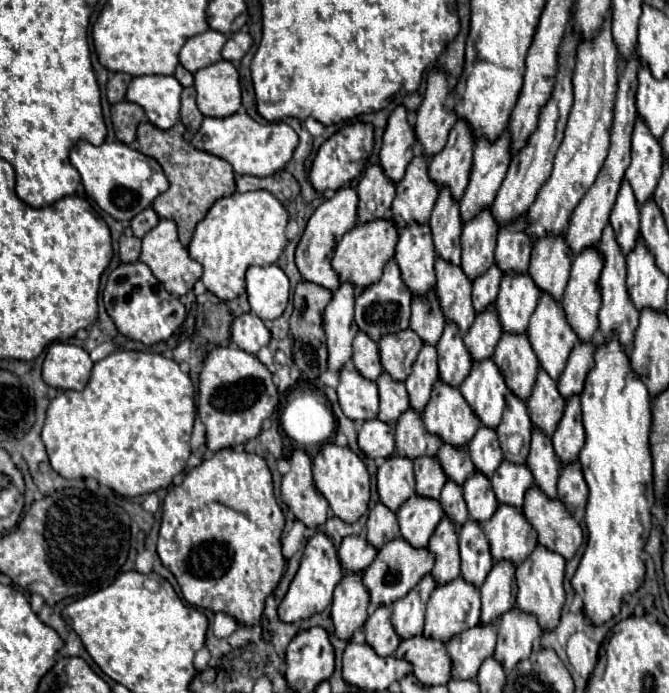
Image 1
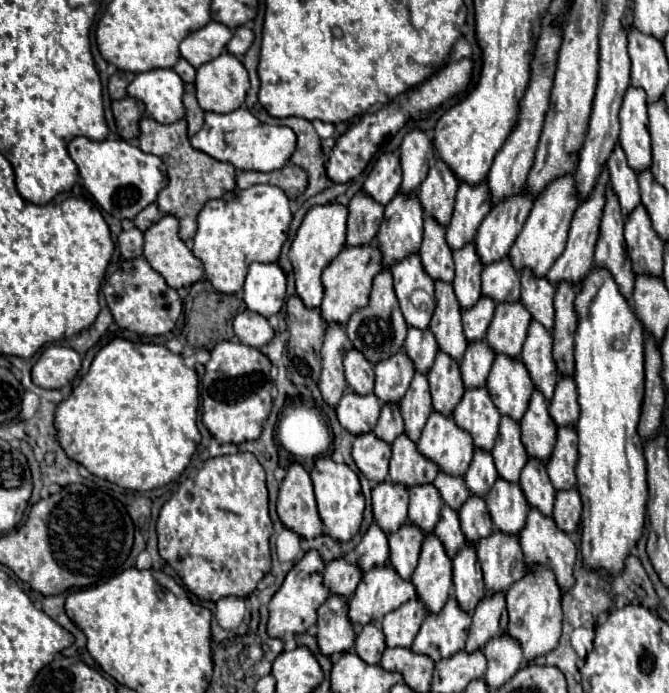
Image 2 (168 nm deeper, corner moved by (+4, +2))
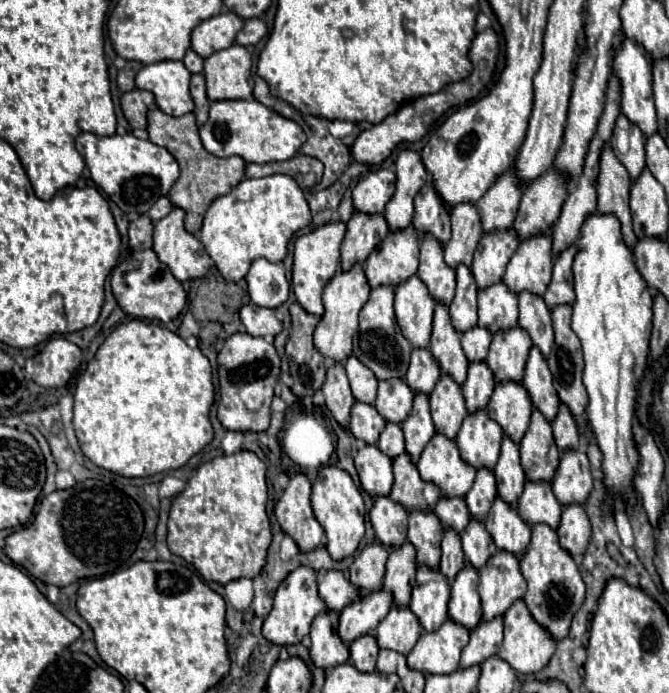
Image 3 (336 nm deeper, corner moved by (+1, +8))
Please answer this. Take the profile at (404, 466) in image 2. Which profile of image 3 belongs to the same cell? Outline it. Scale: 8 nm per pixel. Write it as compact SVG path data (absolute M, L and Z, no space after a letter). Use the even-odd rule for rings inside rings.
M405 451L393 459L393 473L395 483L391 489L391 499L411 509L433 509L435 501L439 499L439 487L435 483L423 481L417 465L413 463L411 455Z

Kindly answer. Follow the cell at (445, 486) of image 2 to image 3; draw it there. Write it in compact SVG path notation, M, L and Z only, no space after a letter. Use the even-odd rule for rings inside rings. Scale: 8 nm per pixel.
M441 495L439 503L435 507L435 513L439 513L439 521L443 521L443 525L455 525L455 529L459 529L459 533L463 533L463 529L467 527L469 521L469 509L463 497L449 497L449 495Z

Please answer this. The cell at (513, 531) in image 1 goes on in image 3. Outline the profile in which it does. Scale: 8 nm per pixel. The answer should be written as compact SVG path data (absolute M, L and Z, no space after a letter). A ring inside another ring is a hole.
M499 549L479 571L479 595L483 603L483 617L503 615L511 603L523 597L527 583L519 571L519 559Z

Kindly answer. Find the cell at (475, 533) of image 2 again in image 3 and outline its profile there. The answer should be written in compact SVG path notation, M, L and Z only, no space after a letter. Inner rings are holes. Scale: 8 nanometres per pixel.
M471 517L469 525L461 533L461 541L463 541L463 551L467 561L471 561L471 565L475 565L477 569L483 567L483 561L487 561L491 553L497 551L497 545L493 543L489 531L485 529L485 523L475 517Z

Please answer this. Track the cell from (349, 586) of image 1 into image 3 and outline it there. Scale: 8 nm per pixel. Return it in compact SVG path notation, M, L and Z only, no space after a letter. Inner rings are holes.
M323 611L315 617L311 625L311 659L317 667L329 669L335 665L341 665L349 659L349 647L335 631L335 625L339 621L337 611Z

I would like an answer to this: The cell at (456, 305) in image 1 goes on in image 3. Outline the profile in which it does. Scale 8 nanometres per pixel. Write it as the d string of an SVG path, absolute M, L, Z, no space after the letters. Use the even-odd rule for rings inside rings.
M439 303L435 307L433 315L433 335L429 349L433 357L439 361L439 367L443 373L451 373L459 385L463 383L463 377L467 377L467 365L469 359L461 347L461 335L451 323L449 307Z

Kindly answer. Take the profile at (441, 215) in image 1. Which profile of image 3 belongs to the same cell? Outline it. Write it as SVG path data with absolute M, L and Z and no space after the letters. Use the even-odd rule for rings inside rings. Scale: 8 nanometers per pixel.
M425 233L421 241L421 259L417 275L423 279L429 293L437 301L443 301L445 305L451 303L455 295L455 269L445 263L443 245L435 239L433 233Z

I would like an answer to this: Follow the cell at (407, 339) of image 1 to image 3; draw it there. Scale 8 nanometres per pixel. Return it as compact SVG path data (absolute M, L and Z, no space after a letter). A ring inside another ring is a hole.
M385 379L379 381L379 393L375 399L375 409L387 419L401 423L413 405L413 391L405 379Z

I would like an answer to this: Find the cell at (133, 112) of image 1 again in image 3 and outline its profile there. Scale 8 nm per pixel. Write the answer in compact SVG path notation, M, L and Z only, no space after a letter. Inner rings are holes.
M133 89L129 93L123 93L121 109L123 109L123 115L129 121L131 129L145 129L147 127L147 109L149 107L143 99L141 89Z

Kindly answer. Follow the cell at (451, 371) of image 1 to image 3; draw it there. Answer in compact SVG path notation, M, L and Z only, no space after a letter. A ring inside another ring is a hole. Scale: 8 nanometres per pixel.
M443 373L429 397L435 427L439 429L439 433L447 433L447 437L455 439L455 433L459 431L459 421L463 421L463 417L467 415L461 385L449 373Z

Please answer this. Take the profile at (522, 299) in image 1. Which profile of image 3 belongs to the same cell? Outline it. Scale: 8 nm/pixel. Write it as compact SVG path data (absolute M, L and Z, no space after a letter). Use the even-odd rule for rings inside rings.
M519 325L495 331L487 355L487 365L495 369L495 379L521 381L531 345L531 337Z

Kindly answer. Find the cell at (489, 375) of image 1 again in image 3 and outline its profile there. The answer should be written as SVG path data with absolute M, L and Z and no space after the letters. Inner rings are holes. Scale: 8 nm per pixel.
M477 409L463 419L455 441L461 457L475 469L479 469L479 465L487 465L489 469L493 469L495 461L499 459L501 439L501 425L493 421L485 409Z

